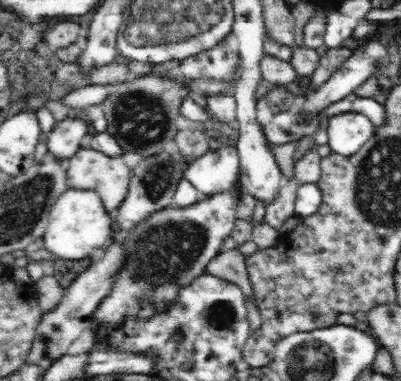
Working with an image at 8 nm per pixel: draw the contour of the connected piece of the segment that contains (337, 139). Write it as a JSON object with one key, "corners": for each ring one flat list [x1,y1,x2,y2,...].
{"corners":[[342,112,328,119,327,137,332,152,354,156,376,131,372,120,361,112]]}

